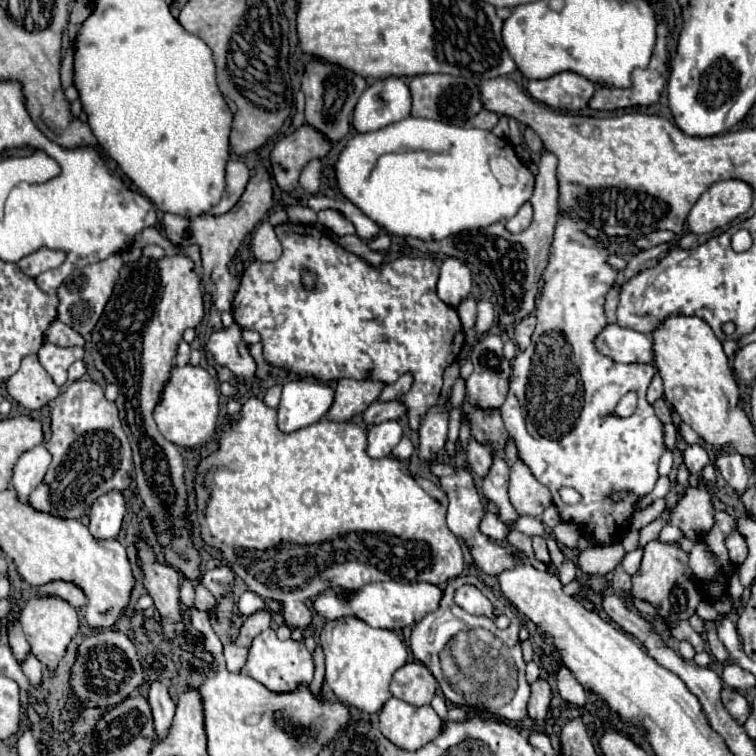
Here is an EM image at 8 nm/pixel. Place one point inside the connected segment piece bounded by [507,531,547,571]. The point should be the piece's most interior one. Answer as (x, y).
(522, 543)

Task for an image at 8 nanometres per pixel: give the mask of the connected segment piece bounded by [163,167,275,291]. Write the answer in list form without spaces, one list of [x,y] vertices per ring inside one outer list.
[[[259,167],[257,173],[249,179],[245,193],[241,195],[239,203],[219,215],[199,215],[195,219],[187,219],[181,215],[173,215],[173,213],[165,213],[163,217],[163,225],[165,225],[165,233],[173,243],[183,243],[183,245],[191,245],[197,243],[201,247],[201,259],[203,259],[203,285],[213,291],[213,287],[217,285],[217,281],[221,279],[223,273],[227,273],[227,263],[235,257],[237,249],[241,247],[243,239],[259,225],[259,221],[263,219],[263,215],[267,215],[271,209],[275,207],[275,199],[273,199],[273,185],[271,185],[271,175],[265,167]]]

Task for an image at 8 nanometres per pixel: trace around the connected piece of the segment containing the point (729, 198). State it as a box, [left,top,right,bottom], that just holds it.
[687,181,753,233]

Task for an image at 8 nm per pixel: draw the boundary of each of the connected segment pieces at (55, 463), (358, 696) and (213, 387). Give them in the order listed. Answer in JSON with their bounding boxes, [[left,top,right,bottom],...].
[[29,379,131,519],[319,617,409,713],[153,365,217,447]]

